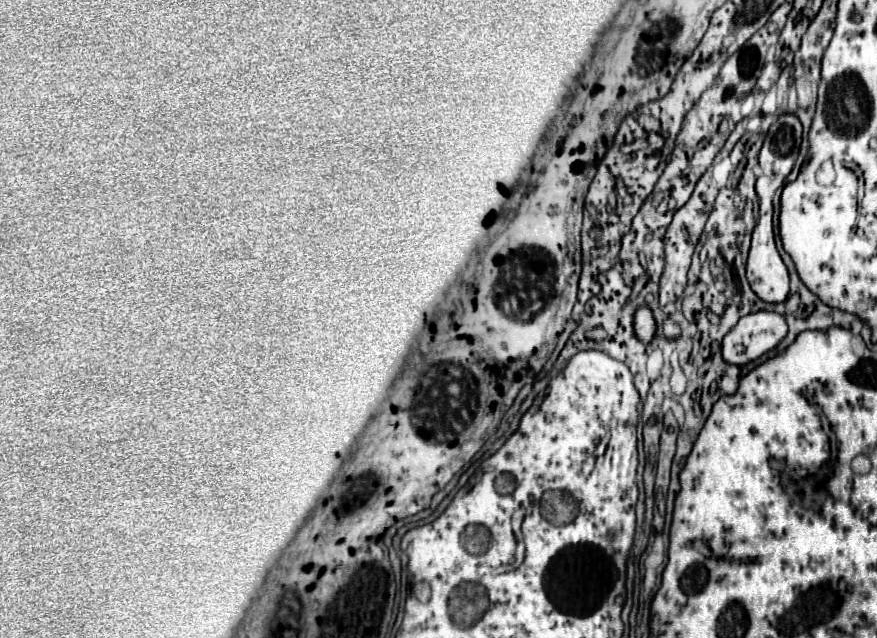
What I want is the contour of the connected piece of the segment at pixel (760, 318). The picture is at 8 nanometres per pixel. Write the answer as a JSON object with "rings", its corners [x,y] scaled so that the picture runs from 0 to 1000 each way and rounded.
{"rings":[[[878,487],[848,494],[823,534],[823,556],[830,569],[851,572],[883,547],[899,522],[895,497]]]}

